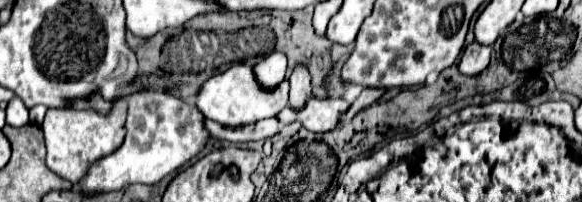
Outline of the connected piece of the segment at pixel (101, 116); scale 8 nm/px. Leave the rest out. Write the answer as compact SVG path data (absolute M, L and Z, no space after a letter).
M117 101L113 113L93 113L93 109L47 109L45 121L41 123L47 147L47 167L59 177L77 183L95 159L109 155L123 143L125 113L125 101Z

